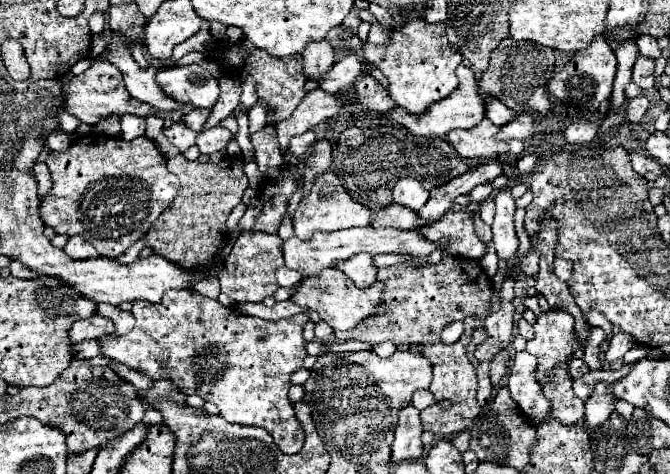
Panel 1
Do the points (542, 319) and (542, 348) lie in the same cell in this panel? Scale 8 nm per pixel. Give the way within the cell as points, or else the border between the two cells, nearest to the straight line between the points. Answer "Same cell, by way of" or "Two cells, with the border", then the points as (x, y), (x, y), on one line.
Same cell, by way of (545, 346)

